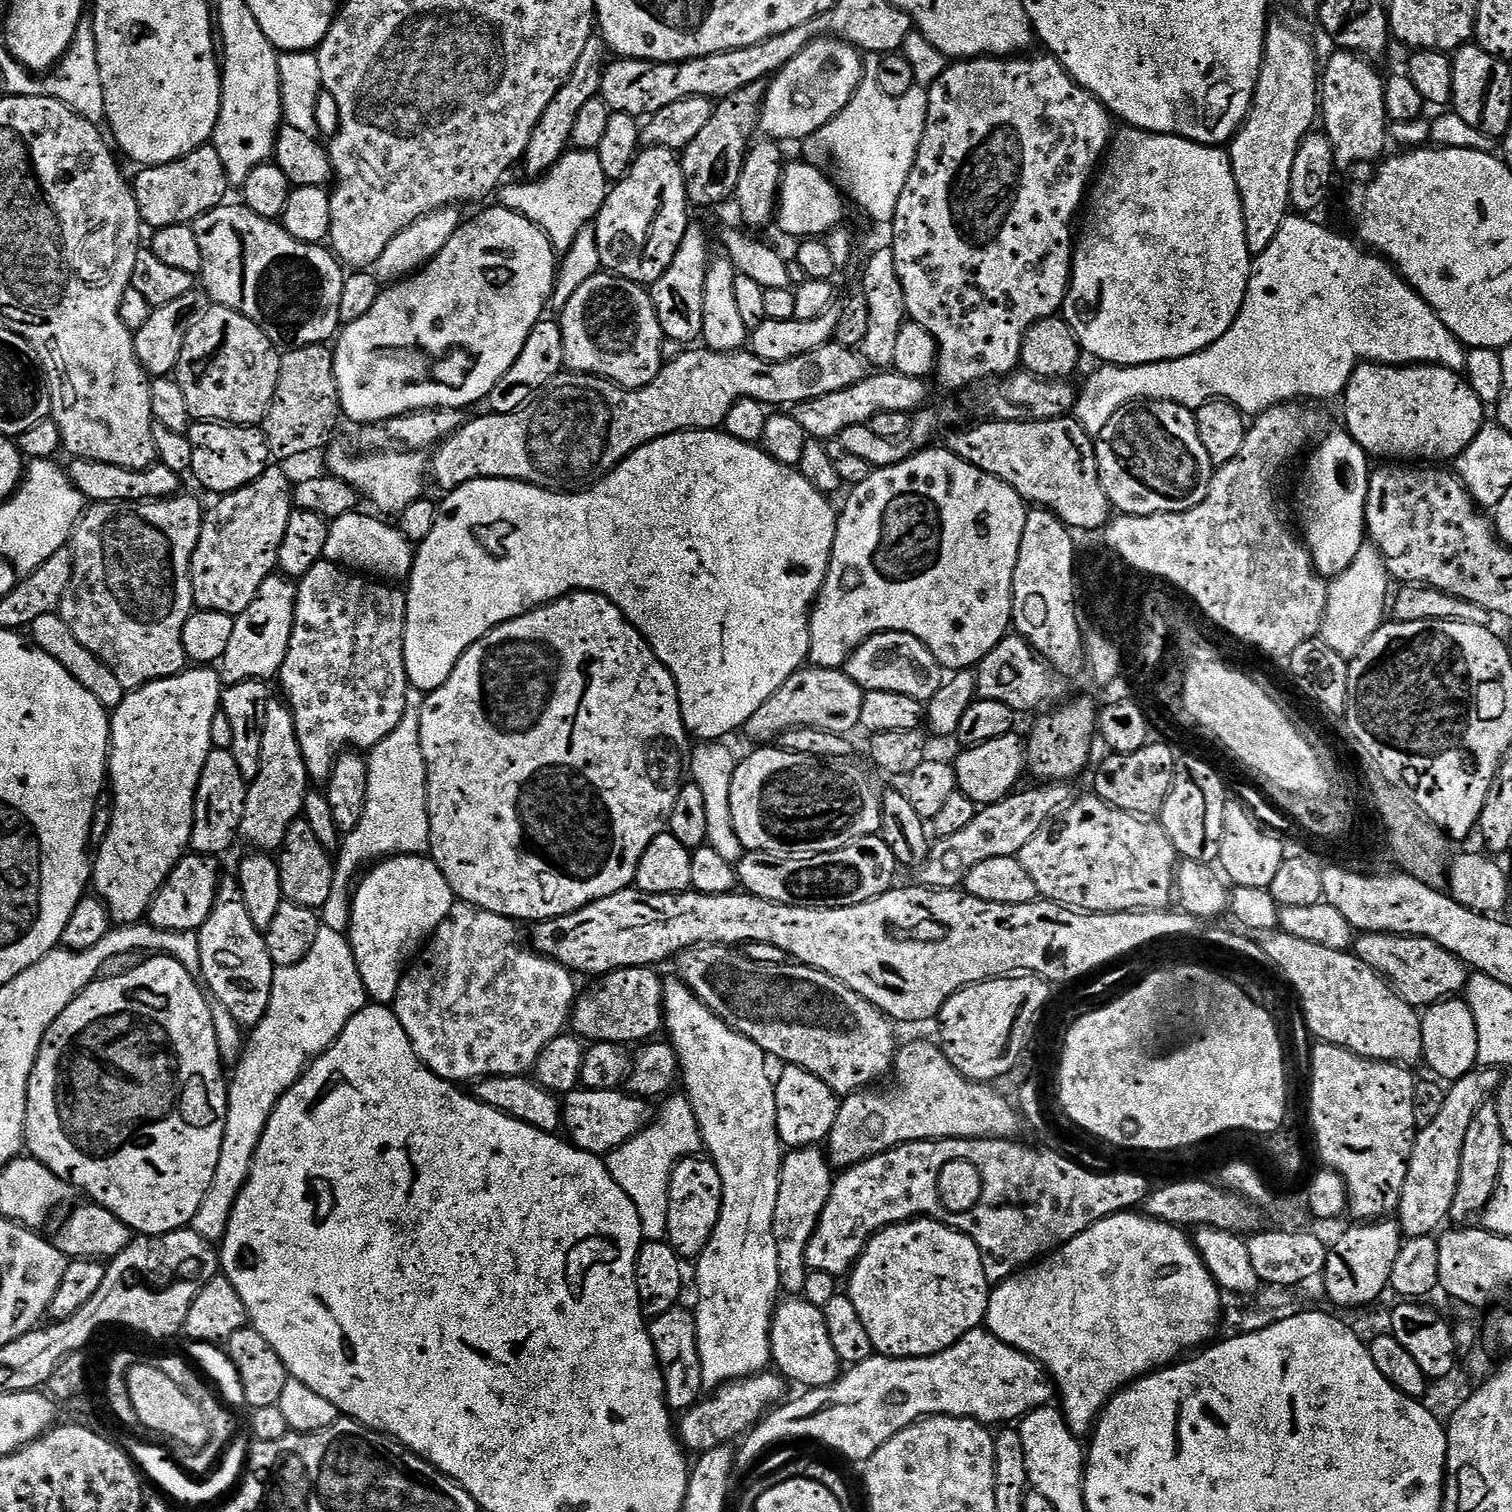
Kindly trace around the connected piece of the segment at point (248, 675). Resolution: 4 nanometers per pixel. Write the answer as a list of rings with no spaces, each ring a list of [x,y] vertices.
[[[273,574],[262,582],[254,602],[246,606],[246,610],[236,617],[234,634],[230,638],[230,646],[226,646],[226,654],[218,662],[221,685],[237,684],[247,680],[267,681],[268,676],[275,677],[280,671],[282,662],[286,658],[286,650],[290,646],[290,634],[296,625],[296,590],[297,585],[283,574]]]

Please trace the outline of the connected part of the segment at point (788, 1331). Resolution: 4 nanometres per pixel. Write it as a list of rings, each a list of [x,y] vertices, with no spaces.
[[[788,1298],[784,1303],[779,1303],[773,1312],[771,1326],[771,1352],[775,1369],[791,1383],[798,1383],[802,1388],[824,1388],[839,1379],[842,1372],[842,1363],[836,1351],[829,1345],[831,1340],[825,1324],[824,1311],[814,1307],[812,1303],[803,1298]]]

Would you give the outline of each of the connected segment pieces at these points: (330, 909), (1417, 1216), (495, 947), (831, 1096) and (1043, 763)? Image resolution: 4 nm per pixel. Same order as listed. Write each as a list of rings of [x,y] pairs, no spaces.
[[[408,691],[402,722],[398,722],[392,733],[371,749],[367,757],[368,793],[362,822],[358,822],[358,826],[343,837],[334,860],[333,886],[322,909],[322,924],[332,930],[347,933],[350,885],[365,865],[381,858],[419,856],[429,851],[428,771],[420,745],[420,708],[424,704],[424,697],[423,692]]]
[[[1499,1067],[1473,1069],[1451,1083],[1445,1091],[1446,1096],[1440,1112],[1417,1131],[1411,1158],[1408,1159],[1406,1182],[1400,1191],[1396,1211],[1397,1223],[1407,1239],[1432,1236],[1442,1226],[1440,1224],[1447,1221],[1451,1215],[1467,1127],[1480,1106],[1499,1089],[1501,1083],[1502,1072]]]
[[[453,903],[450,914],[436,927],[422,951],[400,977],[394,1011],[402,1030],[435,1076],[443,1080],[475,1082],[486,1076],[522,1076],[533,1071],[543,1048],[565,1031],[575,1003],[578,987],[573,973],[557,960],[541,956],[531,947],[520,945],[517,921],[475,908]]]
[[[788,1066],[783,1070],[785,1072],[781,1076],[777,1075],[774,1080],[776,1129],[781,1145],[788,1150],[823,1145],[840,1109],[840,1100],[836,1093],[830,1090],[830,1086],[822,1082],[822,1078],[810,1074],[805,1068]]]
[[[1080,696],[1061,708],[1043,713],[1024,742],[1024,764],[1036,778],[1044,782],[1071,780],[1088,762],[1090,748],[1097,731],[1098,704],[1088,696]]]

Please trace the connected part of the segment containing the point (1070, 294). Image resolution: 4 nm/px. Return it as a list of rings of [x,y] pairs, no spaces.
[[[1124,126],[1113,135],[1106,159],[1086,196],[1084,229],[1079,229],[1078,239],[1072,249],[1072,274],[1068,278],[1068,292],[1064,295],[1062,318],[1070,326],[1081,349],[1108,366],[1129,368],[1153,364],[1159,360],[1177,360],[1208,348],[1230,330],[1236,315],[1244,305],[1248,289],[1248,276],[1252,273],[1253,257],[1246,246],[1246,226],[1238,186],[1234,182],[1232,163],[1223,147],[1196,144],[1181,136],[1163,136],[1157,132],[1143,132],[1141,128]]]

